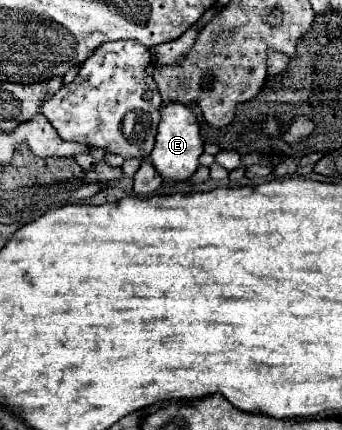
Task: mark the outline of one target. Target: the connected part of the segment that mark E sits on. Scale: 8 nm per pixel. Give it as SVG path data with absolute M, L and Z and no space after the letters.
M177 102L163 104L155 148L149 154L149 160L155 166L155 170L159 172L159 176L163 180L173 180L173 182L189 180L195 174L195 170L199 168L201 154L203 154L203 142L199 136L199 124L197 124L195 114L187 106L177 104Z

